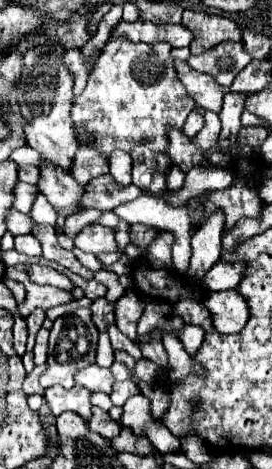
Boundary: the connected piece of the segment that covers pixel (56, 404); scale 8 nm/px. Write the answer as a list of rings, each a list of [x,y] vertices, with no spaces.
[[[59,385],[45,389],[45,401],[51,409],[51,413],[57,417],[63,411],[75,411],[79,413],[85,421],[91,417],[91,401],[89,401],[89,391],[83,389],[81,385],[73,385],[71,389],[63,389]]]

